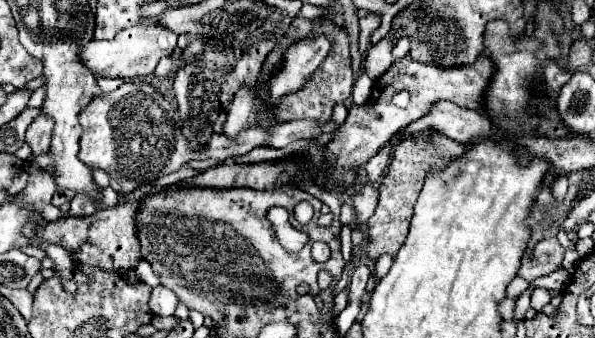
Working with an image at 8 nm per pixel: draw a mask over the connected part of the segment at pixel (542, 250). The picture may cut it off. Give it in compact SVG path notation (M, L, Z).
M556 238L540 240L534 246L534 254L526 254L522 258L522 266L518 270L518 276L532 282L540 276L546 276L546 274L558 270L562 264L562 258L564 258L564 248L560 246L560 242Z

